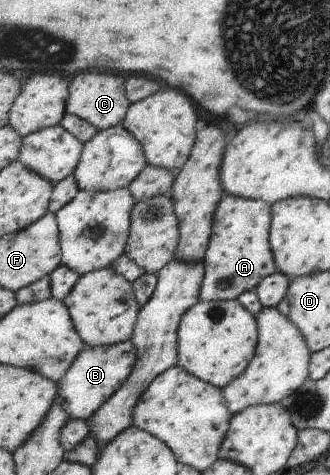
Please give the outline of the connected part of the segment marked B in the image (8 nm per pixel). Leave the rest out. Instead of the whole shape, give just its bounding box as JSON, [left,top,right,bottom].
[59,341,138,455]

